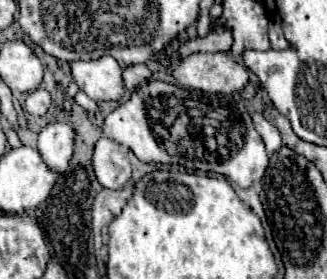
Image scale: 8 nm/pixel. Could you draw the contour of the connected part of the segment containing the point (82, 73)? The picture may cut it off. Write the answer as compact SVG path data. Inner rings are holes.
M102 56L90 62L72 62L72 78L78 88L94 102L118 102L126 88L122 68L112 56Z

